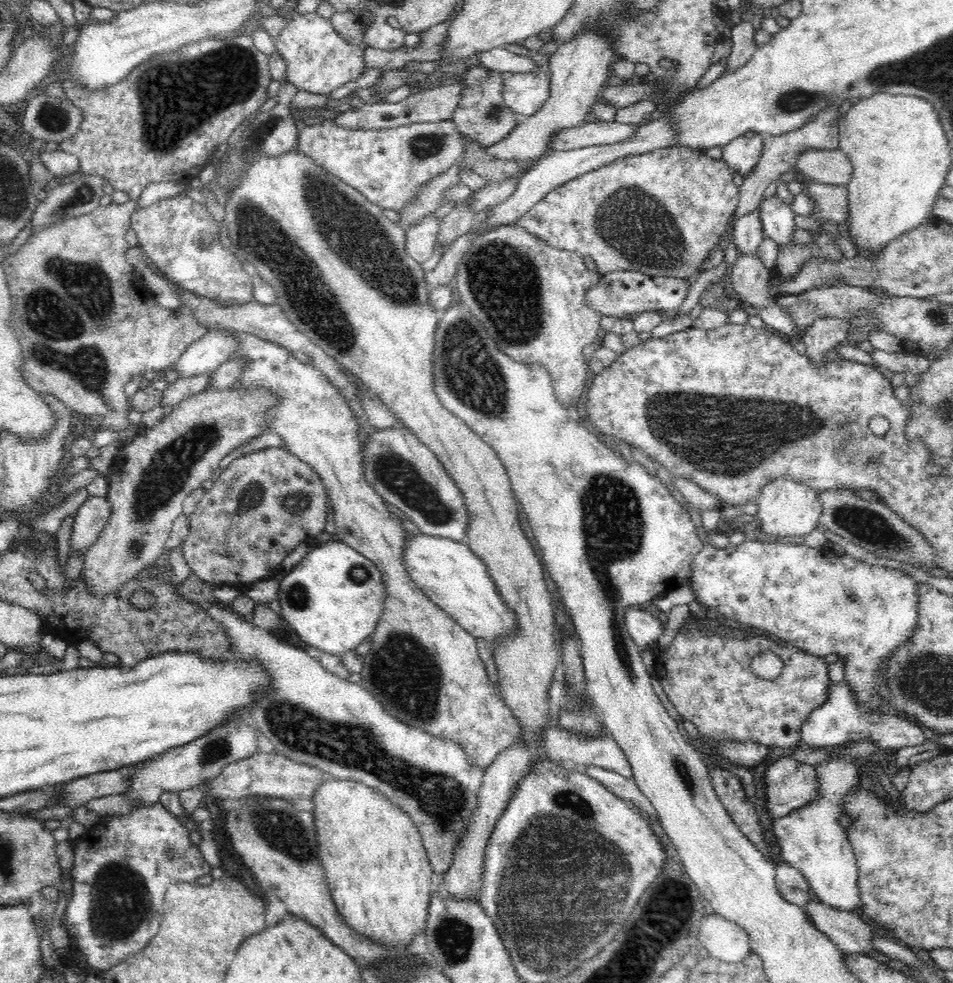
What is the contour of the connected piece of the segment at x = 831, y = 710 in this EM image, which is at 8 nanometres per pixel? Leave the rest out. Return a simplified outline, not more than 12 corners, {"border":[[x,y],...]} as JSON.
{"border":[[847,680],[800,730],[801,745],[833,749],[870,739],[882,750],[920,746],[925,729],[859,706]]}

